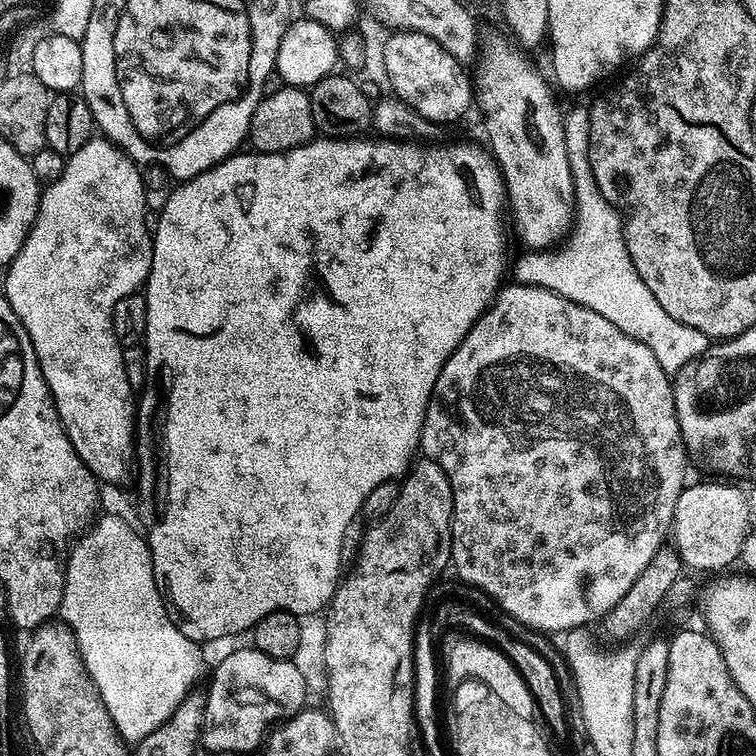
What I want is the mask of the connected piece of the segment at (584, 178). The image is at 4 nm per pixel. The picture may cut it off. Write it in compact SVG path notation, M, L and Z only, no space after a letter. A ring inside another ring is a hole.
M572 108L569 112L567 109L563 118L566 154L574 178L576 219L570 239L563 246L555 250L528 250L523 253L525 256L517 258L516 265L510 268L510 272L516 275L513 276L515 283L545 288L570 302L578 302L594 310L594 314L602 314L602 318L606 318L606 322L614 322L622 334L642 342L642 346L658 358L658 366L662 366L664 372L680 372L686 362L694 362L694 358L709 351L710 337L702 334L702 330L694 330L694 326L678 322L678 318L670 318L670 314L662 310L658 298L650 294L650 286L638 278L638 270L634 270L634 262L626 250L624 221L616 207L602 198L594 182L588 157L588 108Z

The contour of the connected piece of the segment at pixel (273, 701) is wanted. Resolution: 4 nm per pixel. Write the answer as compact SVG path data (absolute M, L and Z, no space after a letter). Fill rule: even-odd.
M245 646L232 652L212 672L212 685L206 688L208 701L202 729L206 748L212 752L252 752L263 745L270 726L305 707L304 695L310 685L292 660L270 658L258 649Z

